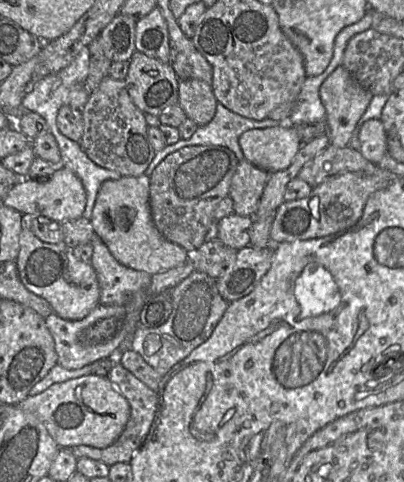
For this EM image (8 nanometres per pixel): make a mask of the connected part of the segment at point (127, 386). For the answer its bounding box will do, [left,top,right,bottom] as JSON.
[67,363,158,466]

